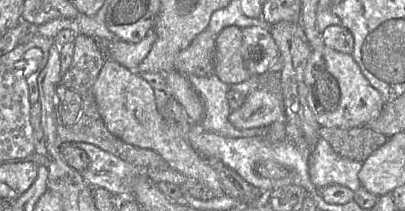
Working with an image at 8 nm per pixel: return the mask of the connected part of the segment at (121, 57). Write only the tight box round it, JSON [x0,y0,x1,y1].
[106,30,156,70]

